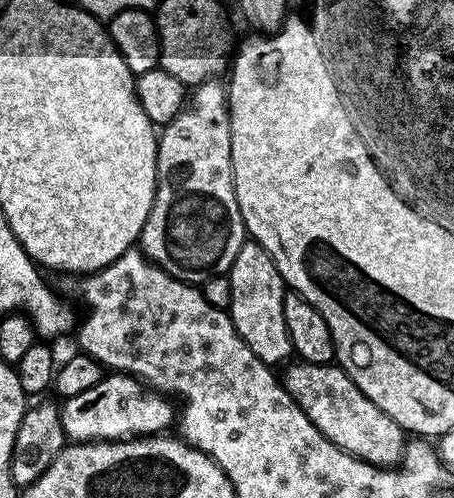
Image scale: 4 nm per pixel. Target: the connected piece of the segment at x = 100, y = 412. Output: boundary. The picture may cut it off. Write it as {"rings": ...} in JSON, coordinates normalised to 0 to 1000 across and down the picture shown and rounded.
{"rings":[[[271,747],[240,749],[207,779],[178,787],[172,795],[139,801],[132,815],[132,849],[141,861],[143,882],[161,888],[267,888],[271,880],[322,880],[339,871],[361,871],[368,855],[390,845],[392,831],[368,797],[352,785],[335,781],[304,759]]]}

